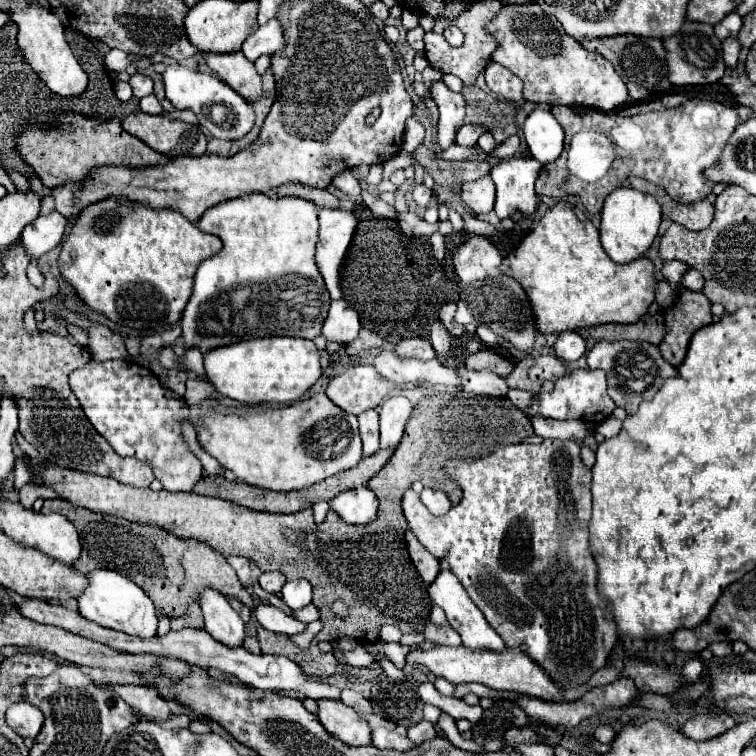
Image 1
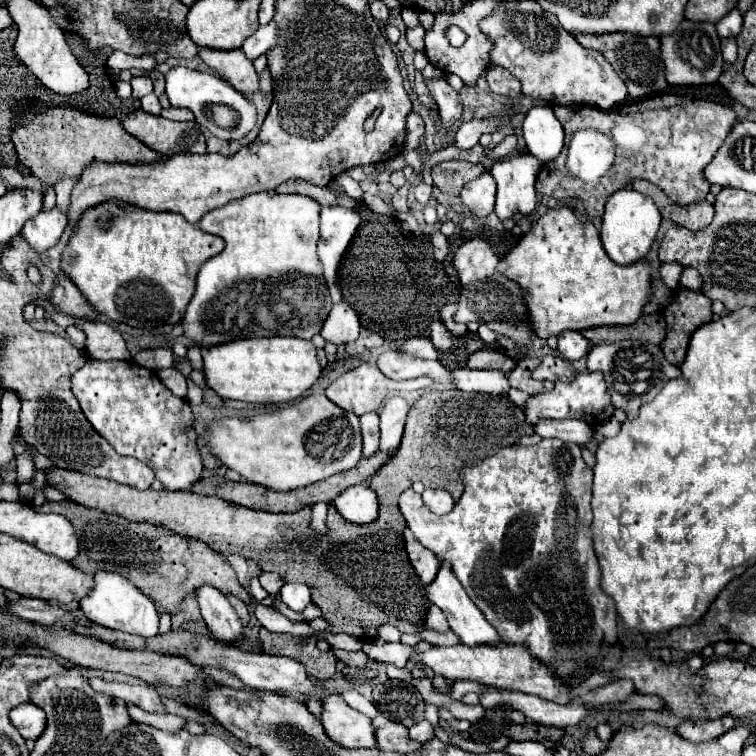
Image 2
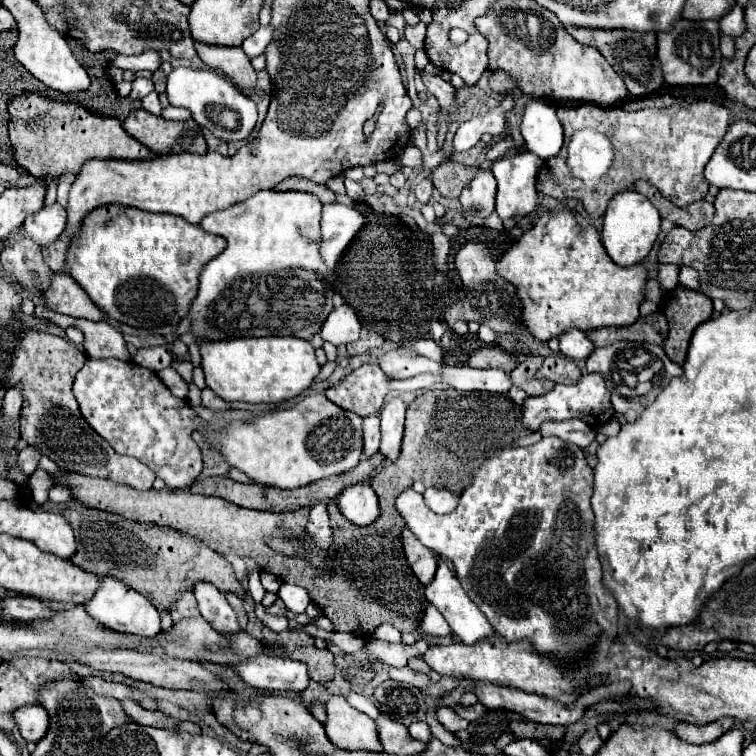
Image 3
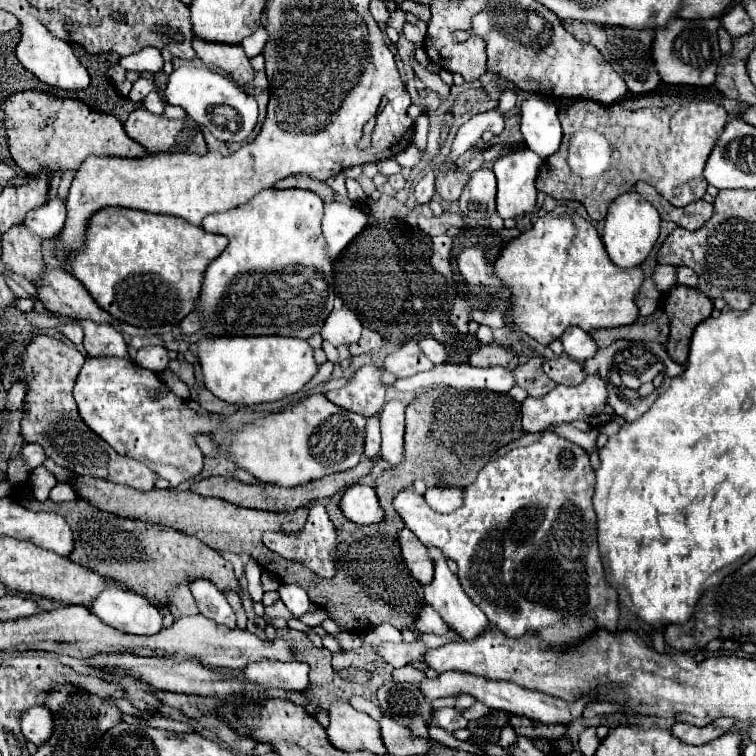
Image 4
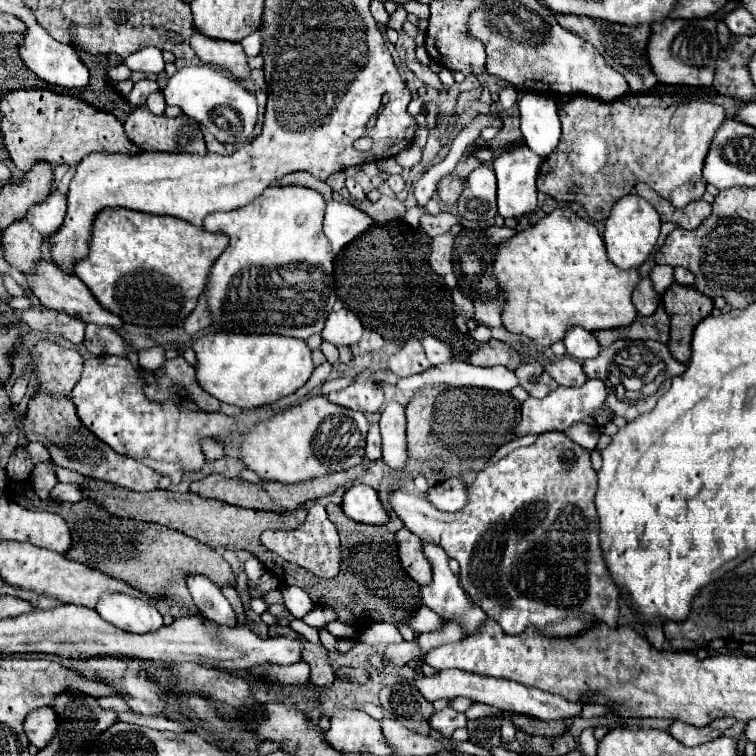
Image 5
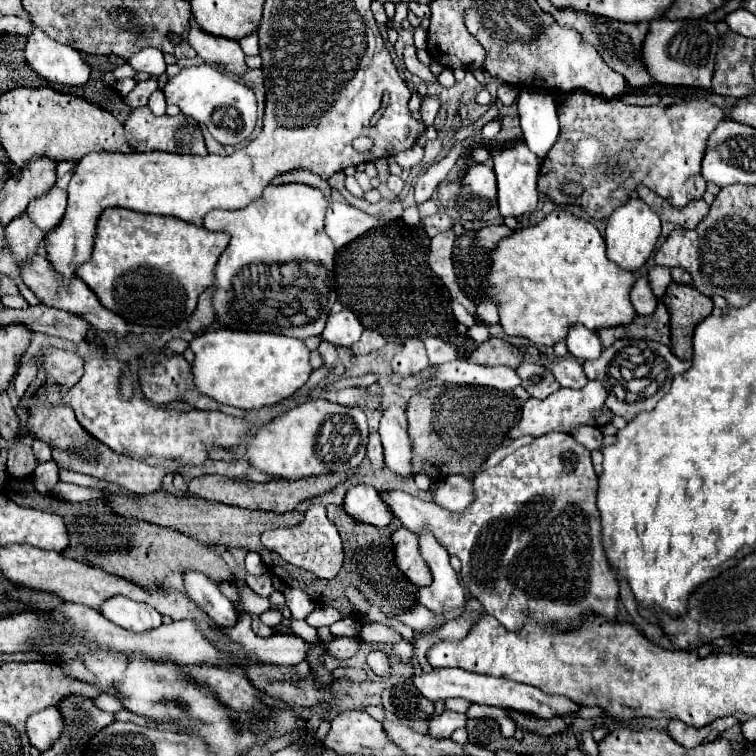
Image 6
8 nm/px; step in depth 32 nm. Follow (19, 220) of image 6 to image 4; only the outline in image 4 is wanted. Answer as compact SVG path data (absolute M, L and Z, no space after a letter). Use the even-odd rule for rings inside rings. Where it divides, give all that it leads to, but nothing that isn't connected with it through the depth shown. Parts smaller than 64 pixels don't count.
M24 222L16 224L16 228L10 228L2 236L2 261L8 270L36 283L44 270L40 244L40 238L34 236Z

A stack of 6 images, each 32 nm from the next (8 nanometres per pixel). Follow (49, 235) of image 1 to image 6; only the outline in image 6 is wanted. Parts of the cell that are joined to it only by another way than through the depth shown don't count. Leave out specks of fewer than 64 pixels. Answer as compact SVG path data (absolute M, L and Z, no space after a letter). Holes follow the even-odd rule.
M58 186L34 198L32 204L28 204L26 208L30 220L44 232L50 232L62 220L64 210L66 210L66 190Z

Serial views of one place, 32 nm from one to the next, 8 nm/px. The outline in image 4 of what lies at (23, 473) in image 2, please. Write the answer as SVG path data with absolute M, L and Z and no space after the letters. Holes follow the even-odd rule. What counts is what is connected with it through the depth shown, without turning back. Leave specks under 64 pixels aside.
M24 444L24 446L22 446L22 458L28 462L28 466L30 466L30 470L32 470L32 468L40 466L48 456L46 456L46 452L40 450L36 444Z

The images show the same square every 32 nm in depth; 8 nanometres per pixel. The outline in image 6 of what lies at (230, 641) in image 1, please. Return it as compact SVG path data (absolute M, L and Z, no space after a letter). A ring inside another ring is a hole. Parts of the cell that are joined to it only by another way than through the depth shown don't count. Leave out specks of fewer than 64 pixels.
M186 570L184 572L184 588L188 596L204 608L212 616L212 620L222 628L232 628L232 624L238 622L238 612L234 604L218 590L216 582L212 582L202 572Z

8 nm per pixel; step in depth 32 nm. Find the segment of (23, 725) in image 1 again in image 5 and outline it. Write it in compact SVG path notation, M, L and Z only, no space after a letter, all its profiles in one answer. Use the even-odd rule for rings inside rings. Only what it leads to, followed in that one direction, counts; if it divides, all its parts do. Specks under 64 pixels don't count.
M50 706L40 708L36 712L30 712L24 720L24 732L26 732L30 744L34 744L38 750L42 750L50 744L50 740L58 732L58 726L60 726L58 714Z

